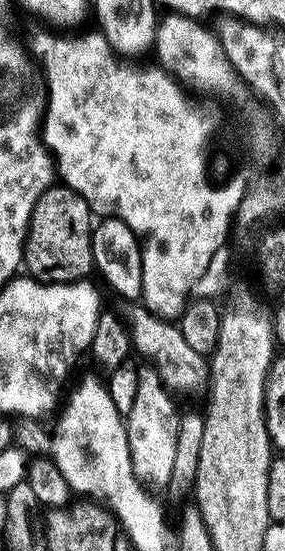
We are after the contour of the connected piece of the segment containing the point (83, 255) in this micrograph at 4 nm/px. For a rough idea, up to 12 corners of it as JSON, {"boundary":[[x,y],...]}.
{"boundary":[[52,184],[36,199],[23,260],[38,281],[93,269],[93,210]]}

